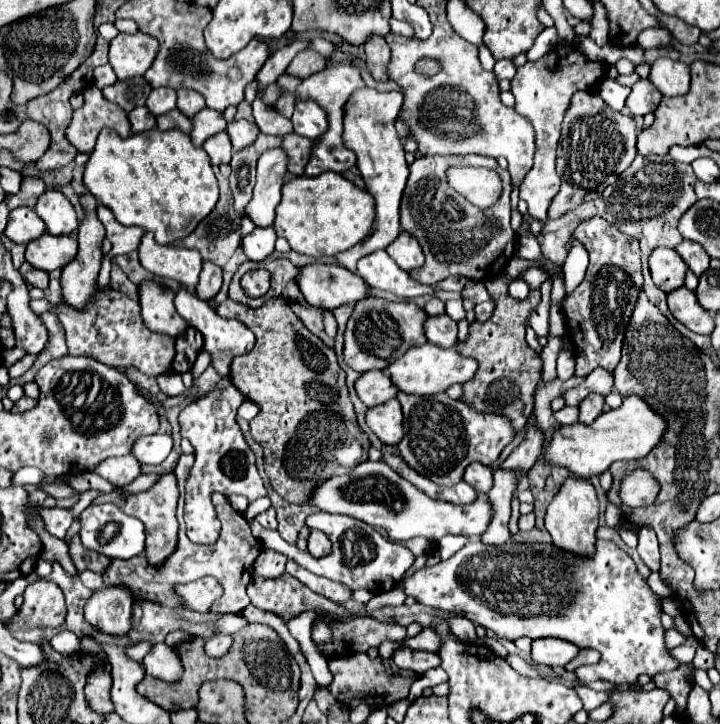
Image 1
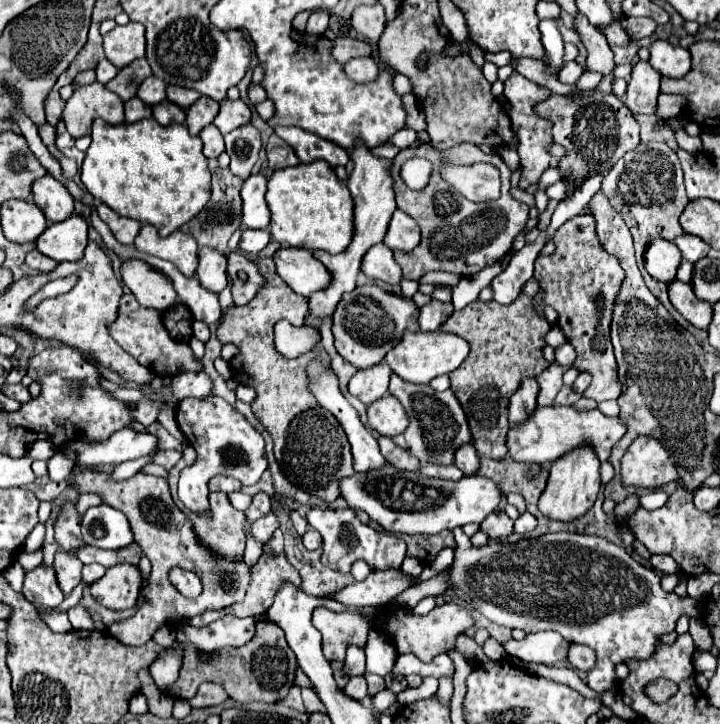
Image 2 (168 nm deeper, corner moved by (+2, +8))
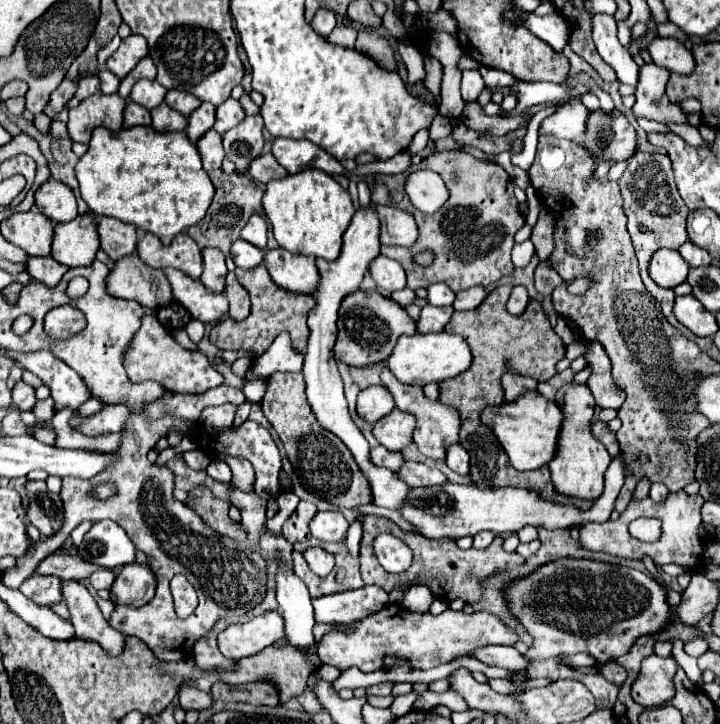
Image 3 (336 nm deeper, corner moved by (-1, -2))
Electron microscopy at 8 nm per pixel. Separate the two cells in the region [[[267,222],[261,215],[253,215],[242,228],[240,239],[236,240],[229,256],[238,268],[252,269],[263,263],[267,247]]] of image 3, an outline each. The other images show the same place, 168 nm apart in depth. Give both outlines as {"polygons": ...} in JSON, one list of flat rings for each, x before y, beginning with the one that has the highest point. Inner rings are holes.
{"polygons":[[[253,215,246,226,242,228,240,239,246,240,246,242,250,242,259,250,266,251,267,247,267,232,268,226,267,222,261,217,261,215]],[[239,239,232,244,229,251,229,256,238,268,252,269,263,263,264,251,259,250,250,242]]]}

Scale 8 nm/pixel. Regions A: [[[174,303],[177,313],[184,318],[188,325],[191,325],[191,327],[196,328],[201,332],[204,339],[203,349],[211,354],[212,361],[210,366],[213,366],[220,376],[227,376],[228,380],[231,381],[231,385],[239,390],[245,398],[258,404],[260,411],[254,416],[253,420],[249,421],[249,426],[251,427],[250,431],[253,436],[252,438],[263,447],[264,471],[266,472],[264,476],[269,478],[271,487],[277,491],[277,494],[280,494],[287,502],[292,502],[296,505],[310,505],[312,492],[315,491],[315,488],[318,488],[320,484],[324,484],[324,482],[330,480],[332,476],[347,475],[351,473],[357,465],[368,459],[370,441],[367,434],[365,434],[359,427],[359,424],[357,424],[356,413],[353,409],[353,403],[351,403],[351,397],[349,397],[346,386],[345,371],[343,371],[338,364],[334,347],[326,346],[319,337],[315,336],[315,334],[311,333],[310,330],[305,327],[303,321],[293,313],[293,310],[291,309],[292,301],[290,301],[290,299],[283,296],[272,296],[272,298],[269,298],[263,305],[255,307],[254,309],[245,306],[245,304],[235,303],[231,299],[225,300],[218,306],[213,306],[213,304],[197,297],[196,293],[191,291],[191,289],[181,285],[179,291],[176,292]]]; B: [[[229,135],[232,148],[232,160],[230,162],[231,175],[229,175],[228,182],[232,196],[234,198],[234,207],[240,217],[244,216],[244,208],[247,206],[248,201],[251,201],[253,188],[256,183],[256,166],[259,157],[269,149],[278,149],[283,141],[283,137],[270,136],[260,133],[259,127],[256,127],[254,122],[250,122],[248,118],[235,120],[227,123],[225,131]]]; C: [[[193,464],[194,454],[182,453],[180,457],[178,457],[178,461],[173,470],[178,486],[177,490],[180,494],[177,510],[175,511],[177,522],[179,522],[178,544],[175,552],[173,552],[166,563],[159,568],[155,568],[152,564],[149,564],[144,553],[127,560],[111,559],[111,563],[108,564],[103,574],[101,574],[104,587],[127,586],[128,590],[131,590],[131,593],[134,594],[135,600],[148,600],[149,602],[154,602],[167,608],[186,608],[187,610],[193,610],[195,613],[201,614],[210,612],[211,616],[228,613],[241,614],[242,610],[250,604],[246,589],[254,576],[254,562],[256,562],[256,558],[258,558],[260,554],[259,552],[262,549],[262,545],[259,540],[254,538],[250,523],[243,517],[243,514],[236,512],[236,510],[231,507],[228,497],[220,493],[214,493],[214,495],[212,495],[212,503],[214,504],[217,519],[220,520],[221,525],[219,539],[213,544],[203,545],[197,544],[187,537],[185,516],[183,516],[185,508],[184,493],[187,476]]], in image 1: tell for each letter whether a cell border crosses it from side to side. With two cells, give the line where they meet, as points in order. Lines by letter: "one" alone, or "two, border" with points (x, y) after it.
A: two, border (215, 306), (218, 315), (238, 319), (254, 337), (251, 349), (230, 362), (226, 375)
B: two, border (259, 132), (251, 143), (234, 150)
C: two, border (184, 607), (173, 588), (179, 583), (211, 575), (222, 588), (222, 593), (210, 611)

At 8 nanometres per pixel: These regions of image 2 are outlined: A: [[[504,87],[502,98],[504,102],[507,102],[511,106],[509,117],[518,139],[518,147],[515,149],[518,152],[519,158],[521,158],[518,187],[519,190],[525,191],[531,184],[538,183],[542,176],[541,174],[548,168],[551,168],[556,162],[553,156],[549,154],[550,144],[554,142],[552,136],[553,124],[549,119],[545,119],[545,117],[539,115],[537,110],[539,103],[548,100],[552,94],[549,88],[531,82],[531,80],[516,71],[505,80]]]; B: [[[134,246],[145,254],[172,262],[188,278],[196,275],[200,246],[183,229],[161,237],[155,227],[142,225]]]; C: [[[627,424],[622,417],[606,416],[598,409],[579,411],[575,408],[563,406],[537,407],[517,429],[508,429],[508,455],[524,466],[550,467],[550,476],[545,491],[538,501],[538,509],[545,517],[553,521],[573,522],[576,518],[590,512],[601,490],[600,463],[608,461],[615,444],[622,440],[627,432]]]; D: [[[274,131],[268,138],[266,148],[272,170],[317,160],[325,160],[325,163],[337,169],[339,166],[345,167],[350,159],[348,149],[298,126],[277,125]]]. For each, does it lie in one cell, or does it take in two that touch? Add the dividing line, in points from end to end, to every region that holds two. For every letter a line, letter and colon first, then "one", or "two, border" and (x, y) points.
A: one
B: one
C: two, border (600, 462), (589, 446), (579, 446), (565, 455), (554, 459), (548, 465)
D: two, border (273, 133), (276, 133), (293, 149), (300, 162)

